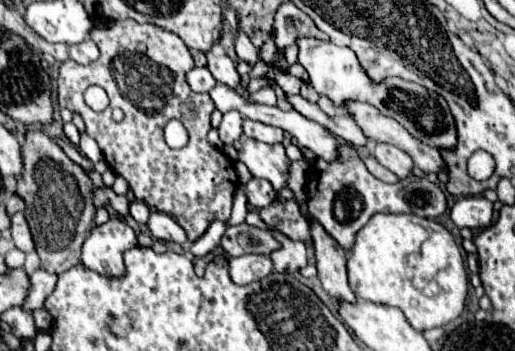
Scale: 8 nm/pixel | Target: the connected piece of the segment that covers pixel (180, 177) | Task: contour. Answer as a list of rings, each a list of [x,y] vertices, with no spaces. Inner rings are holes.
[[[133,19],[115,21],[111,27],[93,27],[89,35],[91,35],[91,39],[97,43],[101,55],[99,55],[97,61],[93,61],[93,63],[89,63],[89,65],[79,65],[79,63],[73,63],[73,61],[63,61],[63,63],[61,63],[61,67],[59,67],[59,105],[61,105],[61,107],[67,107],[69,111],[79,111],[79,113],[83,115],[83,121],[85,121],[85,125],[87,125],[87,133],[99,143],[99,147],[101,147],[101,151],[103,151],[107,163],[111,165],[111,169],[129,183],[129,189],[133,191],[135,199],[137,199],[137,201],[143,201],[145,205],[149,205],[149,207],[155,209],[155,211],[163,211],[163,213],[175,217],[177,223],[187,231],[189,241],[199,239],[199,237],[207,231],[207,227],[209,227],[211,221],[215,221],[215,219],[219,219],[219,221],[229,221],[229,217],[231,217],[231,207],[233,207],[233,195],[235,195],[235,191],[237,191],[237,171],[235,171],[233,161],[227,159],[227,155],[225,155],[223,151],[219,151],[217,147],[213,147],[213,145],[207,141],[207,133],[209,133],[209,129],[211,129],[209,117],[211,117],[211,111],[215,109],[215,105],[213,105],[213,99],[211,99],[207,93],[193,93],[191,87],[189,87],[187,81],[185,81],[185,73],[187,73],[189,69],[193,69],[195,65],[193,65],[193,57],[191,57],[187,45],[183,43],[183,39],[181,39],[179,35],[175,35],[175,33],[171,33],[171,31],[167,31],[167,29],[163,29],[163,27],[149,25],[149,23],[141,25],[141,23],[133,21]],[[89,85],[99,85],[99,87],[103,87],[103,89],[107,91],[107,95],[109,95],[109,99],[111,99],[107,111],[95,113],[93,109],[89,109],[89,107],[83,103],[83,91],[85,91]],[[115,107],[123,111],[123,119],[121,119],[121,121],[115,121],[115,119],[113,119],[113,109],[115,109]],[[171,119],[179,119],[179,121],[185,125],[185,129],[189,131],[189,143],[187,143],[187,147],[183,147],[183,149],[171,149],[171,147],[167,147],[167,143],[165,143],[165,139],[163,139],[163,127],[165,127],[167,121],[171,121]]]

